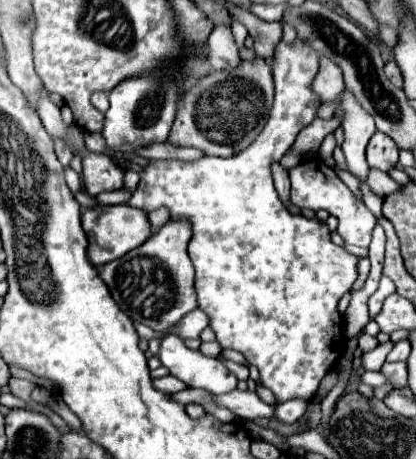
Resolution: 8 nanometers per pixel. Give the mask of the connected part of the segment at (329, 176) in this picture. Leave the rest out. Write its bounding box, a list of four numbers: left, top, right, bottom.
[290,159,376,247]

